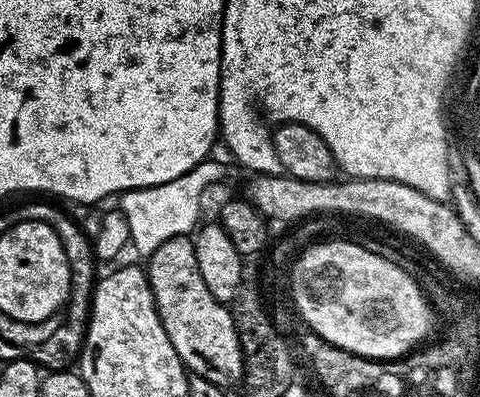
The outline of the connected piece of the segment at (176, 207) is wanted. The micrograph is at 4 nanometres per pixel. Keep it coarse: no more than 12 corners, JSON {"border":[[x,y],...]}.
{"border":[[220,166],[126,190],[118,208],[141,256],[191,235]]}

